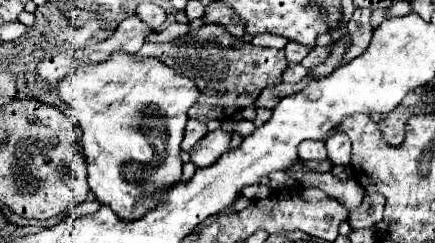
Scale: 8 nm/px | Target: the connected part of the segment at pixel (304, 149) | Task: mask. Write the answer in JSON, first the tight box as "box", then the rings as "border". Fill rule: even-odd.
{"box":[299,141,327,161],"border":[[[303,141],[299,145],[299,157],[301,159],[313,159],[313,161],[323,161],[327,159],[325,143],[323,141]]]}

